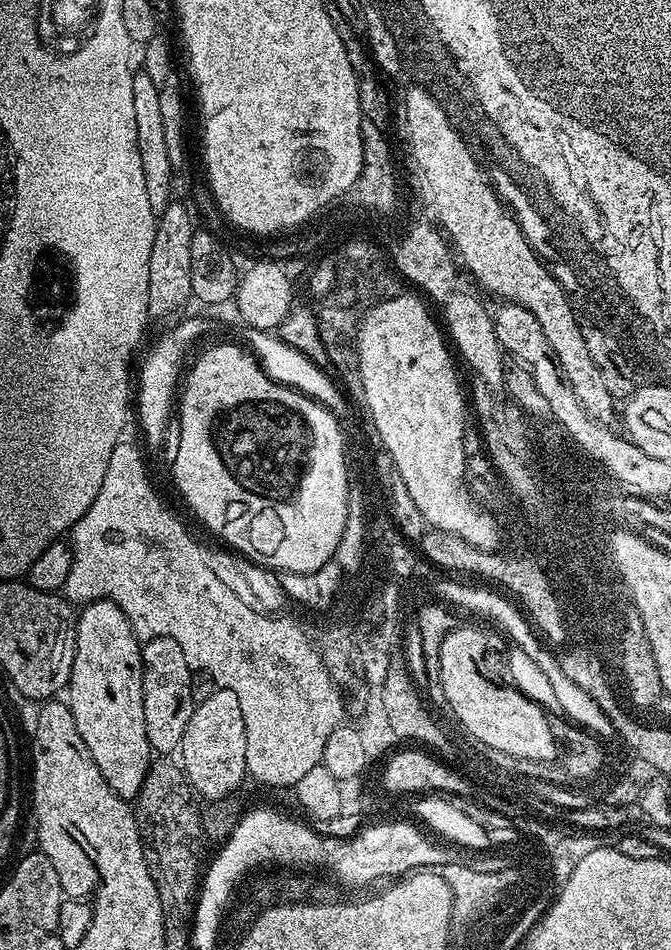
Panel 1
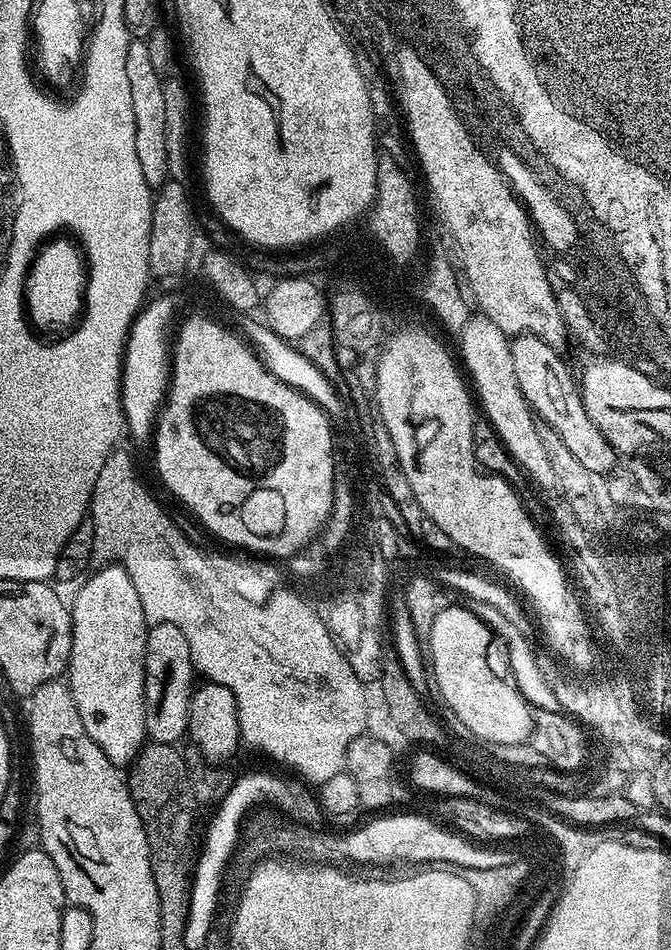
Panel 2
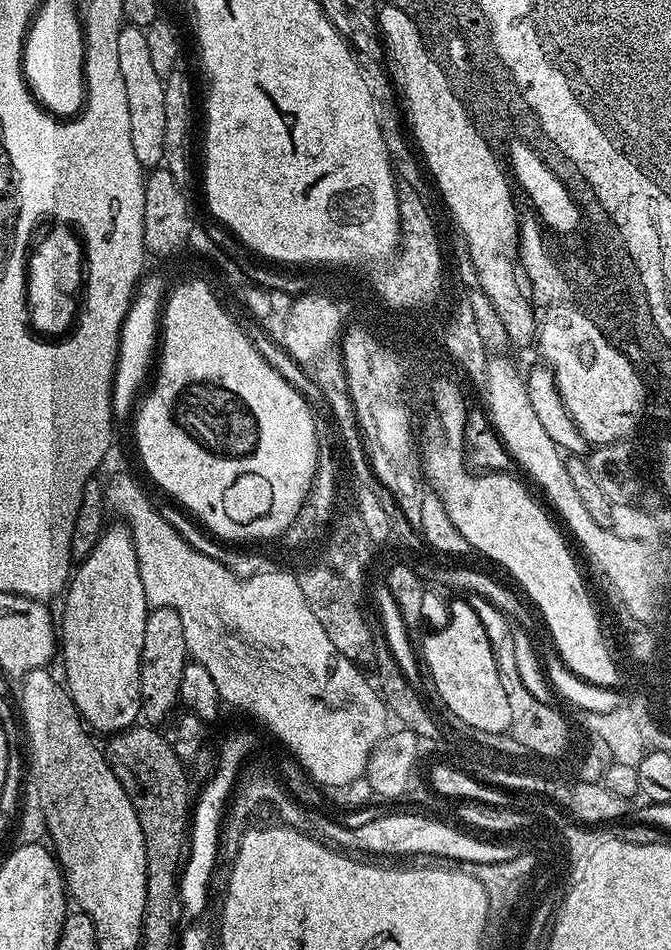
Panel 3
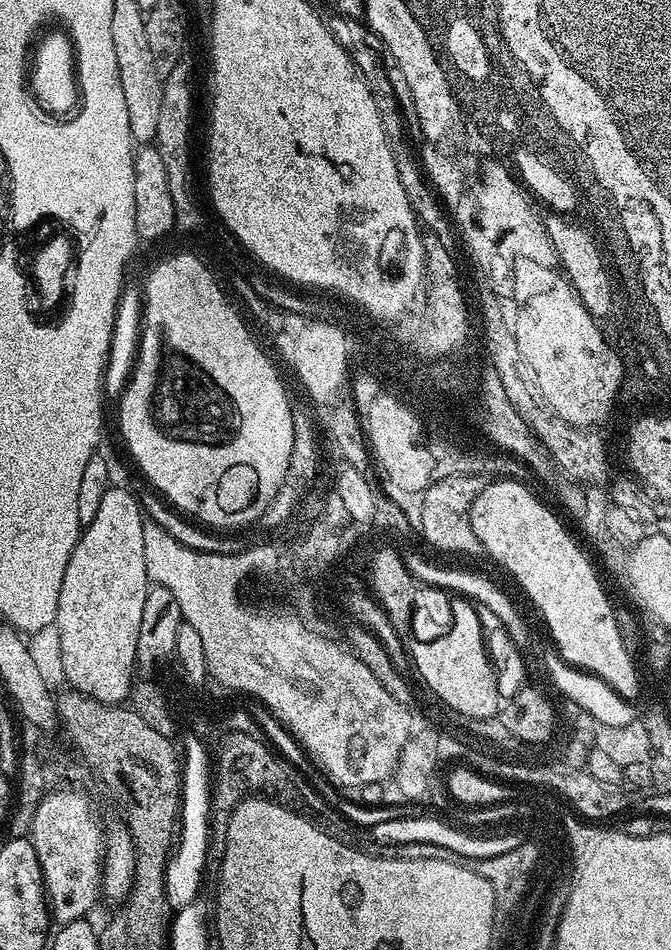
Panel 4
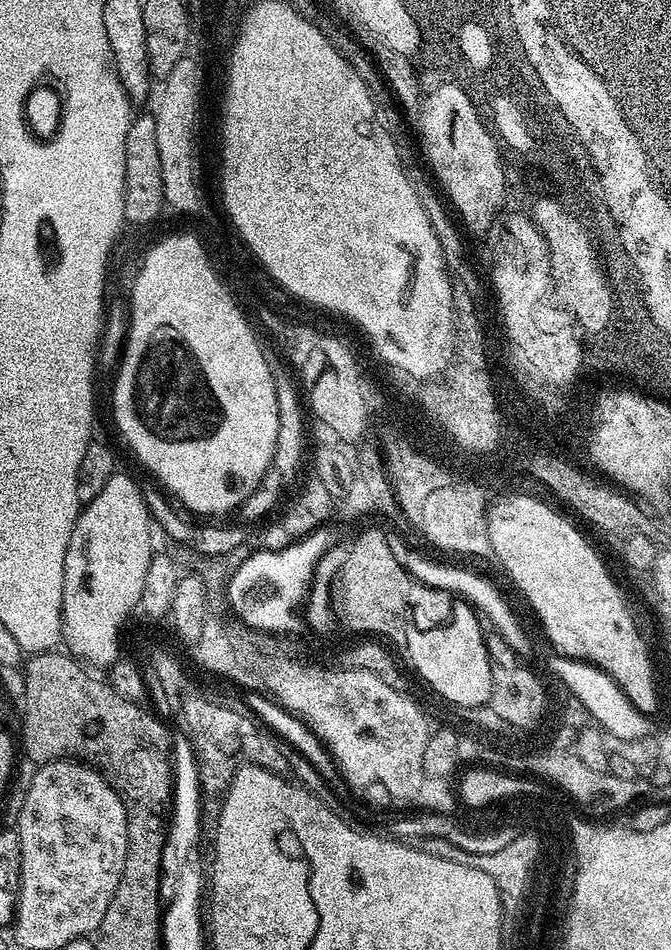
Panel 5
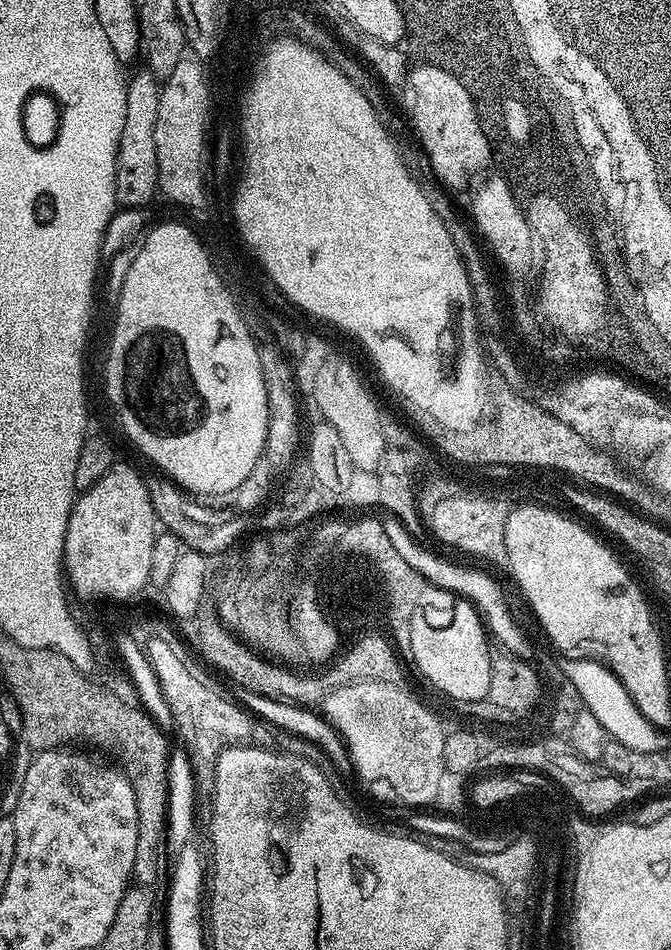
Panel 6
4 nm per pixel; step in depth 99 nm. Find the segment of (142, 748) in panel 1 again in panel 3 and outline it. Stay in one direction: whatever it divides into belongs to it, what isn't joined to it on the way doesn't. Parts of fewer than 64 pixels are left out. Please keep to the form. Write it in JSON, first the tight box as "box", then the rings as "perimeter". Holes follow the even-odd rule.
{"box":[58,527,150,734],"perimeter":[[[109,527],[94,546],[94,550],[90,551],[88,557],[79,561],[78,567],[75,569],[74,575],[71,577],[70,583],[66,588],[64,600],[64,617],[58,620],[58,636],[62,641],[62,656],[64,652],[64,676],[66,681],[66,689],[68,697],[74,702],[74,706],[80,711],[80,718],[85,725],[93,733],[112,732],[108,734],[119,734],[135,725],[141,719],[140,711],[140,659],[142,658],[142,642],[146,638],[146,618],[150,611],[146,602],[146,590],[142,590],[142,578],[140,577],[140,563],[138,562],[138,554],[136,547],[132,541],[131,531],[127,527],[120,528]]]}

